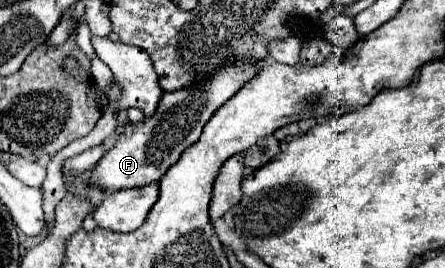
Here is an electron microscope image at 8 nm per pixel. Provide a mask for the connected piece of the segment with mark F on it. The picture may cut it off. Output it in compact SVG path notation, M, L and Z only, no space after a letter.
M228 66L224 70L216 70L212 80L200 86L190 86L178 92L164 92L160 106L152 118L146 118L140 124L126 124L124 134L120 134L116 146L108 150L100 162L92 168L90 182L100 186L106 194L118 192L124 188L138 188L152 182L158 182L170 166L178 162L182 152L194 144L204 124L210 116L220 108L228 98L232 98L244 82L248 82L256 72L256 66Z

